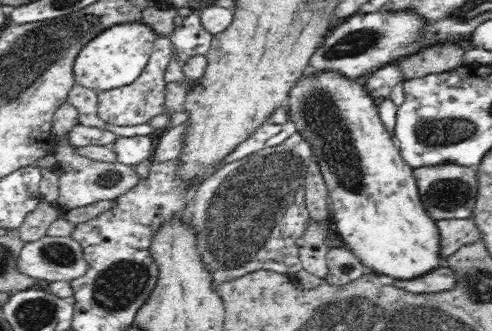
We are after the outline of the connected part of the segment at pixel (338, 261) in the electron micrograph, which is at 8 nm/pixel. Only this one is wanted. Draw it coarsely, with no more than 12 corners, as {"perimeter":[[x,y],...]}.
{"perimeter":[[345,246],[326,254],[324,282],[343,285],[371,268]]}

